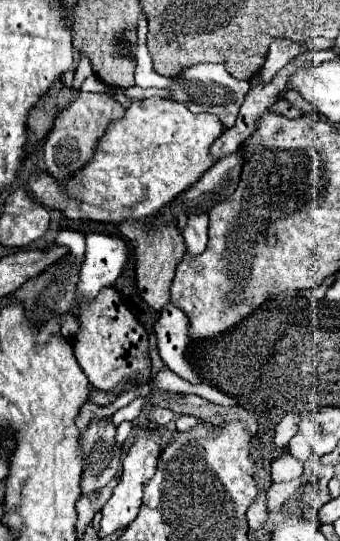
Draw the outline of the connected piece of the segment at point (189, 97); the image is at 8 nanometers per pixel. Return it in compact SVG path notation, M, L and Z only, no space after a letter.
M199 64L187 71L183 75L175 77L175 87L171 87L171 99L183 101L193 113L205 111L219 115L221 123L229 129L235 125L239 107L243 105L245 93L249 91L249 81L235 81L235 78L227 73L224 65L221 64Z

